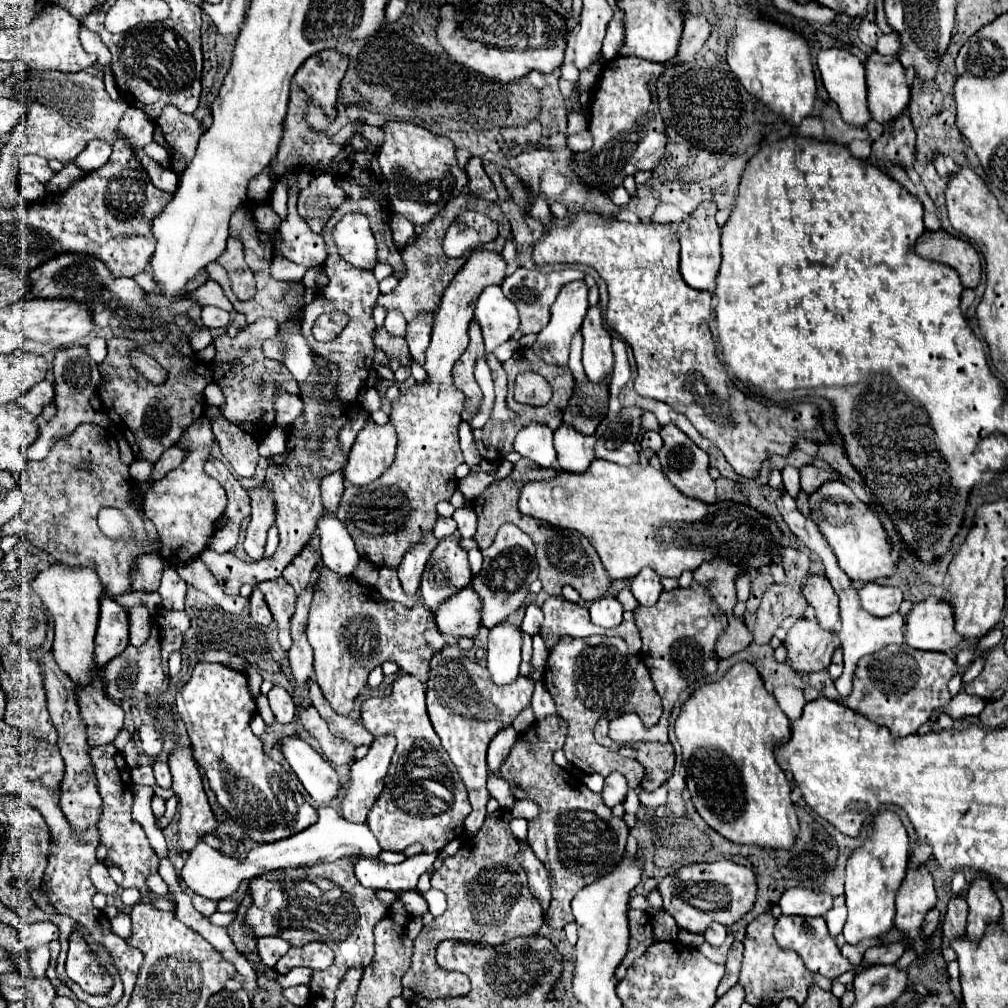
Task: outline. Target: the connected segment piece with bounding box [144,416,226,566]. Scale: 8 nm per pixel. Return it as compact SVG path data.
M204 416L194 420L176 442L176 446L186 452L184 462L176 470L168 472L160 482L154 482L154 486L144 496L144 514L154 522L158 530L160 556L172 566L188 564L190 558L198 558L210 544L216 532L216 522L224 516L226 492L220 482L204 472L204 464L210 458L214 442L216 440L210 422Z

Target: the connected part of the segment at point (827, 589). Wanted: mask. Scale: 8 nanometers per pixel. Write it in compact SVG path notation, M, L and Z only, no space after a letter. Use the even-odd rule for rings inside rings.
M810 576L802 588L802 594L806 602L816 610L816 620L820 622L820 628L834 632L838 628L840 610L838 610L836 592L832 590L828 578Z

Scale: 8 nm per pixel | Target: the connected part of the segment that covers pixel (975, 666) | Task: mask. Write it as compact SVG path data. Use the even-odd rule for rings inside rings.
M980 657L976 659L966 670L962 676L962 684L966 685L976 679L982 672L985 664L985 658Z

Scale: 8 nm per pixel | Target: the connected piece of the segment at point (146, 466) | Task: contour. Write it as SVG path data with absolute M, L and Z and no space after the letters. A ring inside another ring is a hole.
M136 460L136 462L130 466L130 476L132 476L136 482L146 480L150 472L152 472L152 464L150 464L150 462L144 462L144 460Z

